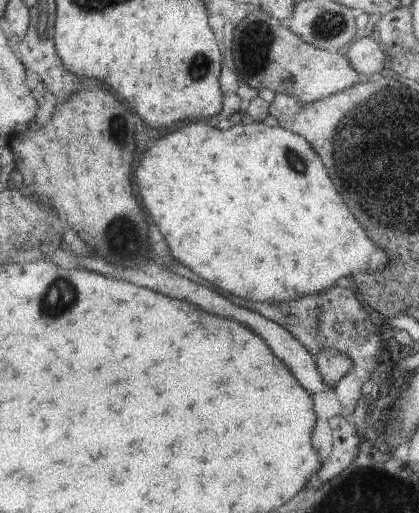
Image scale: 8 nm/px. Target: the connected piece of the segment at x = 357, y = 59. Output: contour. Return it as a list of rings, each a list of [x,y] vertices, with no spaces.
[[[365,37],[355,40],[344,53],[349,57],[353,68],[365,78],[375,76],[375,72],[381,72],[385,68],[385,51],[380,42],[374,38]]]

